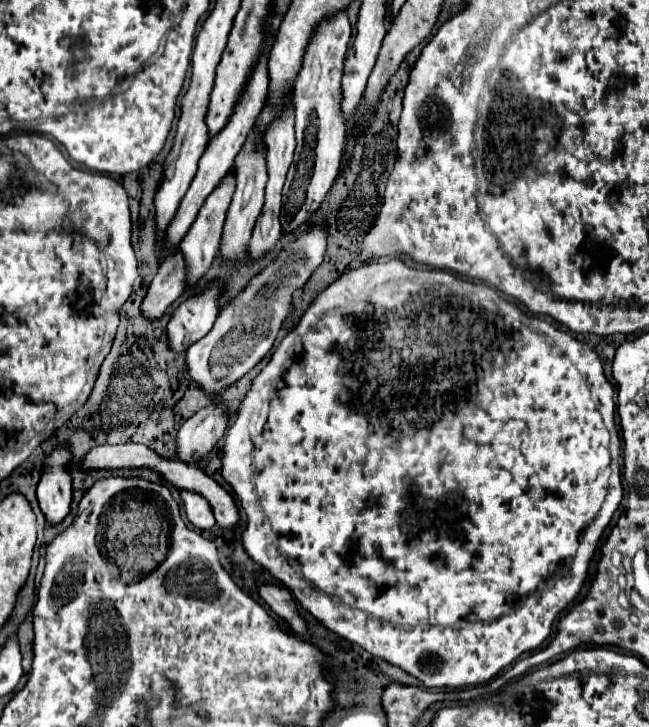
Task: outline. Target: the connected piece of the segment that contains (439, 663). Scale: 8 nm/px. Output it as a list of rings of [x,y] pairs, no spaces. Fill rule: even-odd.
[[[389,260],[389,262],[369,262],[357,270],[351,270],[349,274],[343,274],[339,280],[335,280],[327,290],[323,290],[315,302],[311,304],[311,308],[303,314],[299,326],[295,330],[291,330],[285,340],[279,344],[271,362],[261,370],[258,376],[253,380],[250,390],[243,400],[243,404],[239,406],[235,420],[231,424],[231,428],[227,430],[227,438],[225,438],[225,446],[223,446],[223,478],[233,486],[235,494],[241,500],[243,510],[247,512],[247,528],[243,532],[243,546],[247,550],[247,554],[259,562],[265,570],[269,570],[273,577],[281,586],[285,586],[297,600],[299,604],[311,612],[323,626],[327,626],[329,630],[333,630],[335,634],[347,638],[349,642],[359,644],[361,648],[365,648],[369,654],[379,656],[383,660],[387,660],[389,664],[395,664],[399,668],[403,668],[405,672],[409,672],[411,676],[419,678],[425,686],[429,688],[467,688],[471,684],[483,684],[491,678],[495,678],[505,666],[509,666],[519,654],[537,648],[541,642],[545,642],[555,626],[557,616],[561,614],[561,610],[565,610],[565,606],[579,594],[583,582],[585,582],[585,574],[587,574],[587,560],[591,560],[593,552],[595,552],[595,544],[599,542],[605,526],[609,524],[613,512],[617,510],[619,502],[621,502],[621,484],[617,478],[617,470],[611,468],[611,452],[609,452],[609,444],[611,444],[611,432],[613,428],[613,412],[615,412],[615,390],[611,386],[611,382],[605,378],[603,374],[603,366],[599,356],[582,341],[577,340],[571,334],[561,332],[557,328],[553,328],[549,322],[545,322],[543,318],[535,318],[529,316],[525,312],[521,312],[521,308],[515,302],[509,302],[507,298],[503,298],[499,292],[491,290],[485,284],[475,284],[469,280],[463,280],[459,276],[453,276],[447,270],[419,270],[419,268],[409,268],[405,266],[401,260]],[[369,294],[385,294],[387,300],[367,300]],[[409,312],[429,312],[429,316],[409,316]],[[409,344],[441,344],[441,348],[409,348]],[[609,510],[609,518],[603,518],[601,514],[605,514]],[[265,516],[271,522],[273,532],[277,532],[277,540],[273,540],[273,532],[269,532],[269,524],[265,524]]]

